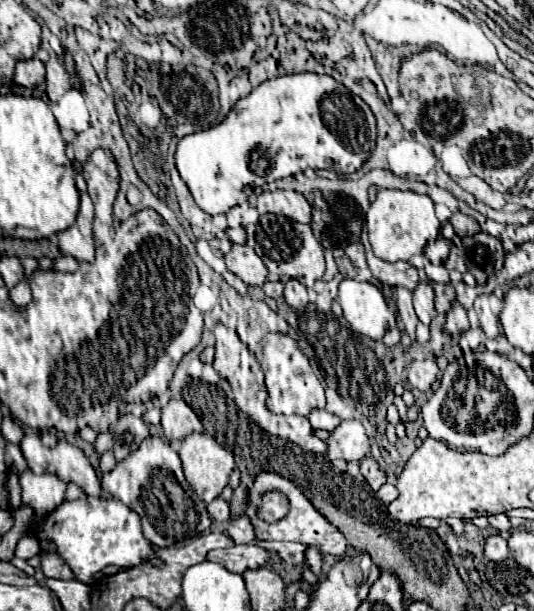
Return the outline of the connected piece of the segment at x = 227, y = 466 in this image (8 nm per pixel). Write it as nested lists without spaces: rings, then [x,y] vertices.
[[[191,433],[187,439],[183,439],[179,457],[183,461],[183,471],[185,471],[189,485],[195,489],[199,499],[205,503],[211,503],[215,497],[221,495],[221,491],[229,483],[229,477],[235,469],[233,453],[225,451],[211,435],[205,435],[205,433]]]

